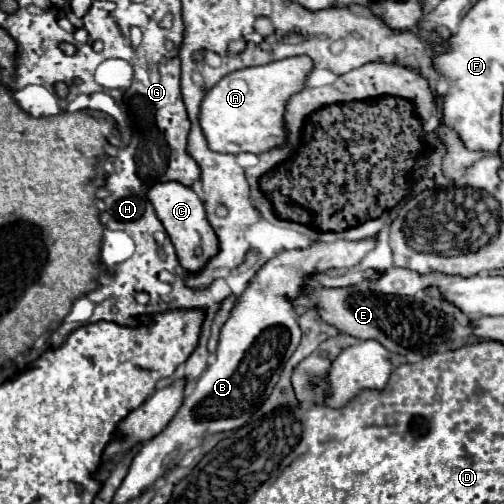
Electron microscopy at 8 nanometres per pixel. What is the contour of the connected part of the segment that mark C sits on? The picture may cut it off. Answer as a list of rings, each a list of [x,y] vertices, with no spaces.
[[[156,182],[148,190],[148,200],[152,202],[160,222],[164,224],[164,228],[176,248],[176,254],[178,254],[182,268],[186,268],[190,272],[204,268],[208,258],[218,252],[218,238],[206,220],[204,204],[196,196],[196,192],[190,186],[184,186],[180,182]]]

